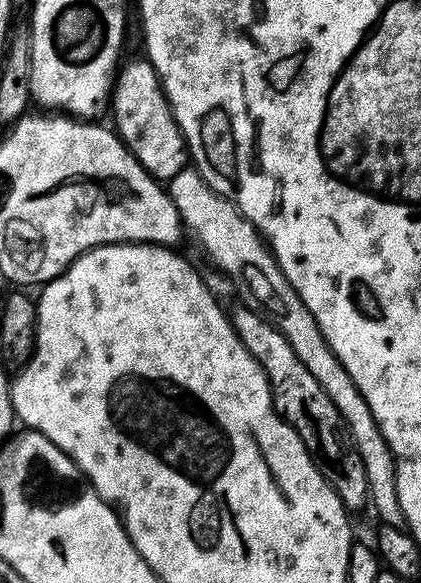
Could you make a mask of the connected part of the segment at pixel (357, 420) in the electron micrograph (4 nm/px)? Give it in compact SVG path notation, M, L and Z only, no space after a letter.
M193 166L182 168L180 174L172 177L168 182L168 191L176 210L182 215L183 225L189 231L191 228L198 235L203 250L208 252L211 258L240 287L247 288L263 304L261 307L272 317L273 323L277 324L284 338L292 342L292 350L296 350L300 362L304 362L312 378L316 378L316 382L324 386L324 394L328 394L328 398L336 402L336 410L340 410L340 414L346 419L354 444L364 462L364 470L368 474L368 486L370 487L368 500L372 508L374 504L375 510L378 511L378 520L388 526L405 529L404 510L400 510L400 498L396 494L394 456L390 452L388 442L382 431L378 429L376 418L372 418L372 410L368 402L364 402L356 382L352 382L348 370L344 370L340 358L336 358L336 354L322 337L314 315L304 306L298 293L284 278L273 251L262 239L258 229L251 220L246 219L238 211L233 199L215 192L210 185L204 182L198 169Z

